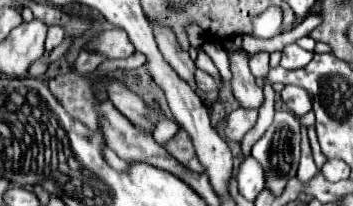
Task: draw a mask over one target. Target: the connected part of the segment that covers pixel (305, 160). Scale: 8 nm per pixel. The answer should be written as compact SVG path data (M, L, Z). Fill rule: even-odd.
M301 126L300 134L301 156L296 176L303 184L307 184L313 178L313 174L319 174L319 170L317 170L317 166L313 162L313 156L311 156L311 146L309 146L309 138L307 138L307 128L305 126Z

